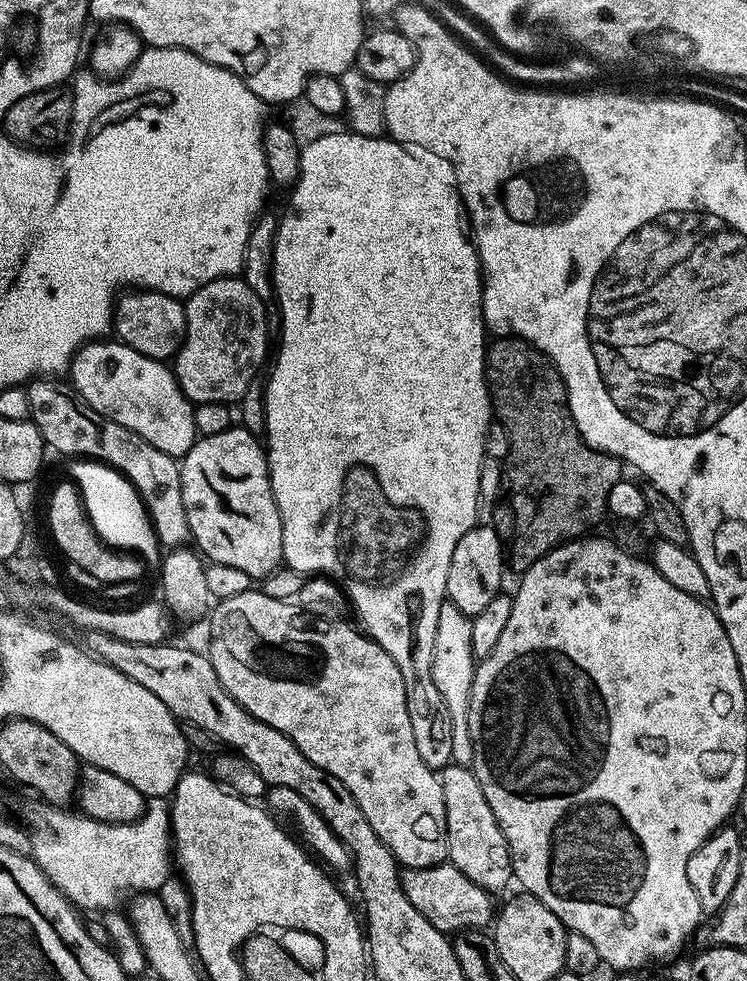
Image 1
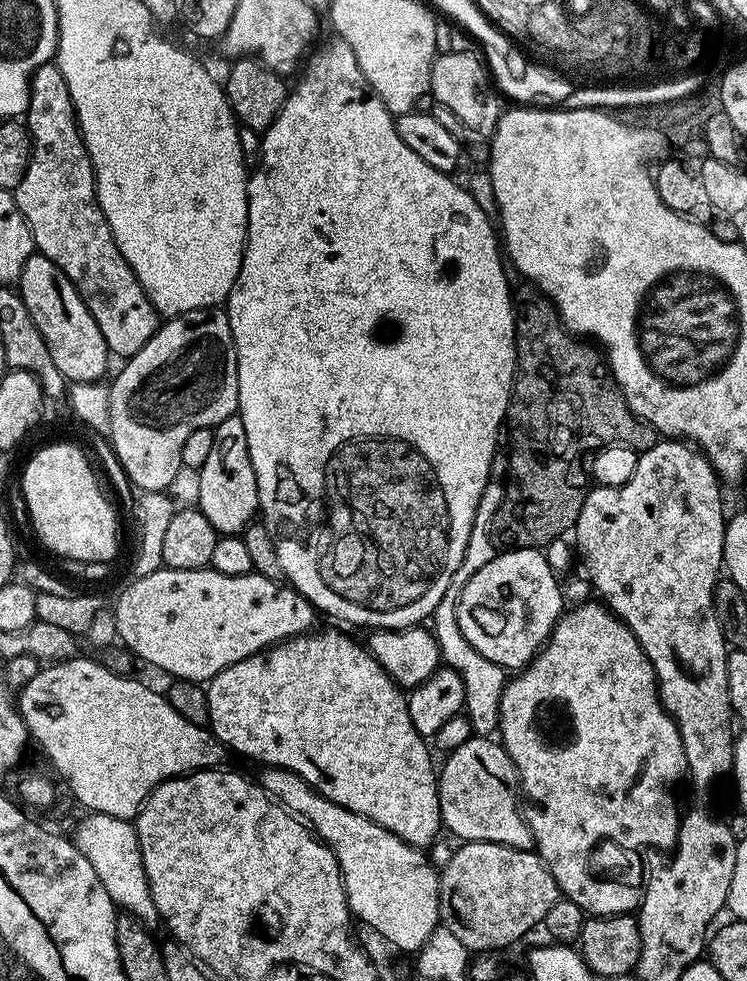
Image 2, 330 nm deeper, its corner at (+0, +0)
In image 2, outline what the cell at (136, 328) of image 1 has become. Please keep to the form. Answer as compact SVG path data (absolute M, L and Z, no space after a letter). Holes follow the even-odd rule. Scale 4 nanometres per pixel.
M55 62L43 64L34 70L32 83L28 86L26 127L32 137L32 153L22 174L22 182L18 182L14 195L18 210L28 224L35 251L50 258L50 262L54 262L54 266L58 266L58 270L62 270L62 274L66 274L66 278L70 278L76 285L82 302L86 302L90 314L94 314L94 322L98 322L98 330L102 330L102 338L106 338L109 353L113 357L120 356L119 358L138 354L138 350L150 342L157 330L158 313L150 302L148 291L138 282L130 261L122 258L104 211L100 208L92 153L84 145L66 78L62 78L62 70Z

